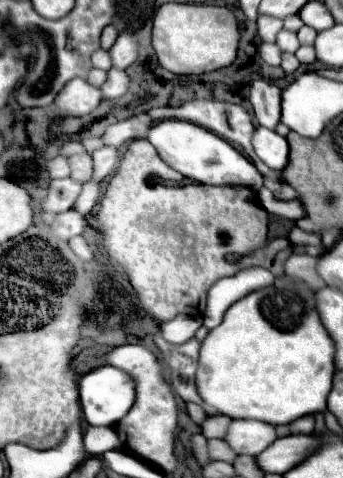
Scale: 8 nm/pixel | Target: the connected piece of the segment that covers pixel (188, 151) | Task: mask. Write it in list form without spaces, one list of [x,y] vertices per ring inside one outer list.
[[[162,120],[156,122],[148,134],[144,136],[160,154],[160,158],[174,170],[178,170],[182,176],[192,178],[200,184],[210,186],[246,186],[258,192],[262,188],[262,176],[256,170],[256,166],[244,158],[238,150],[234,150],[226,140],[214,136],[212,132],[184,122],[184,120]]]

